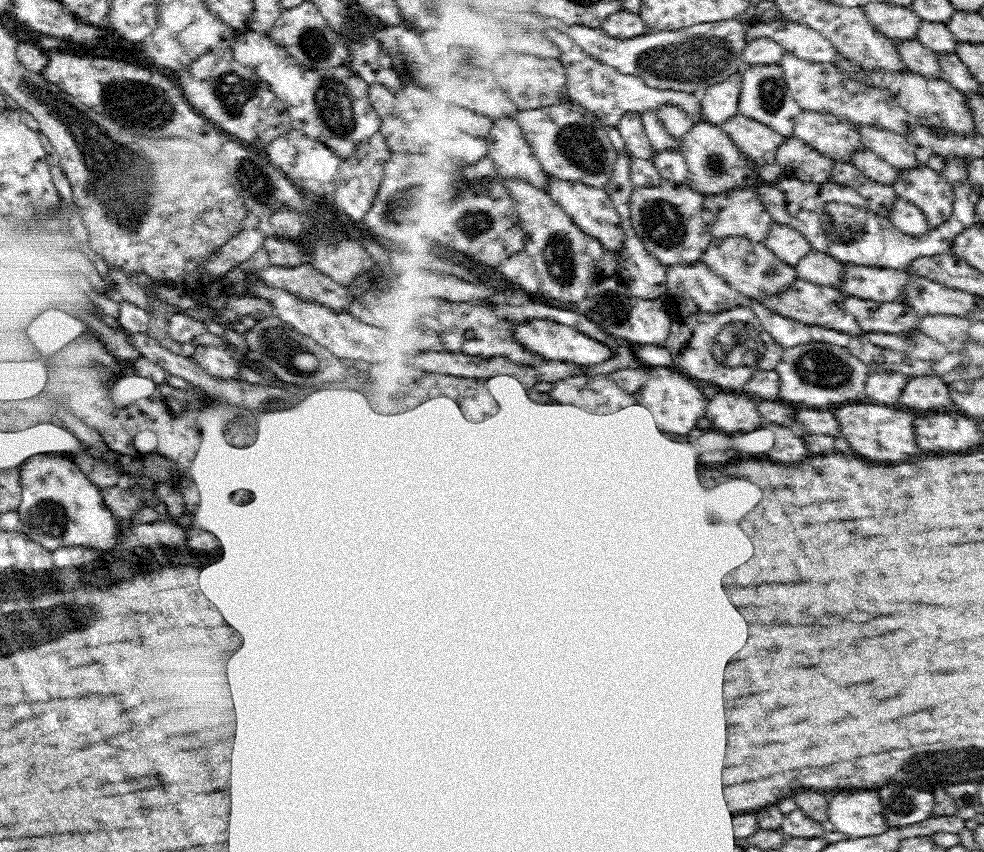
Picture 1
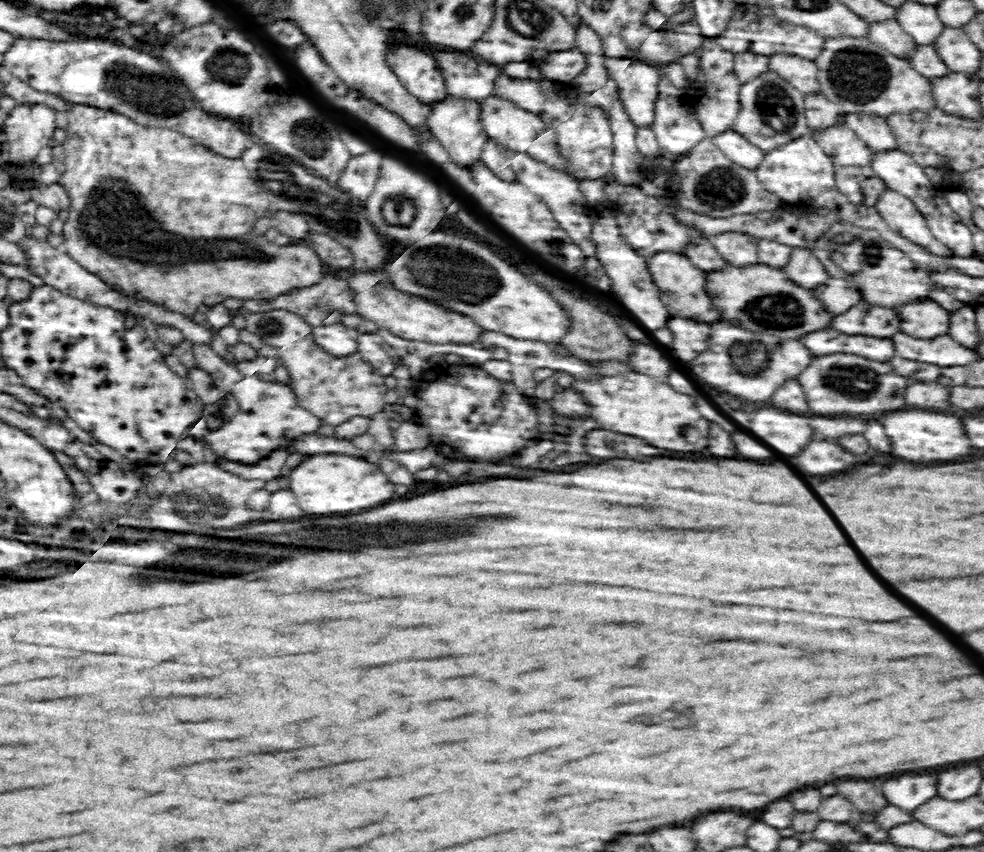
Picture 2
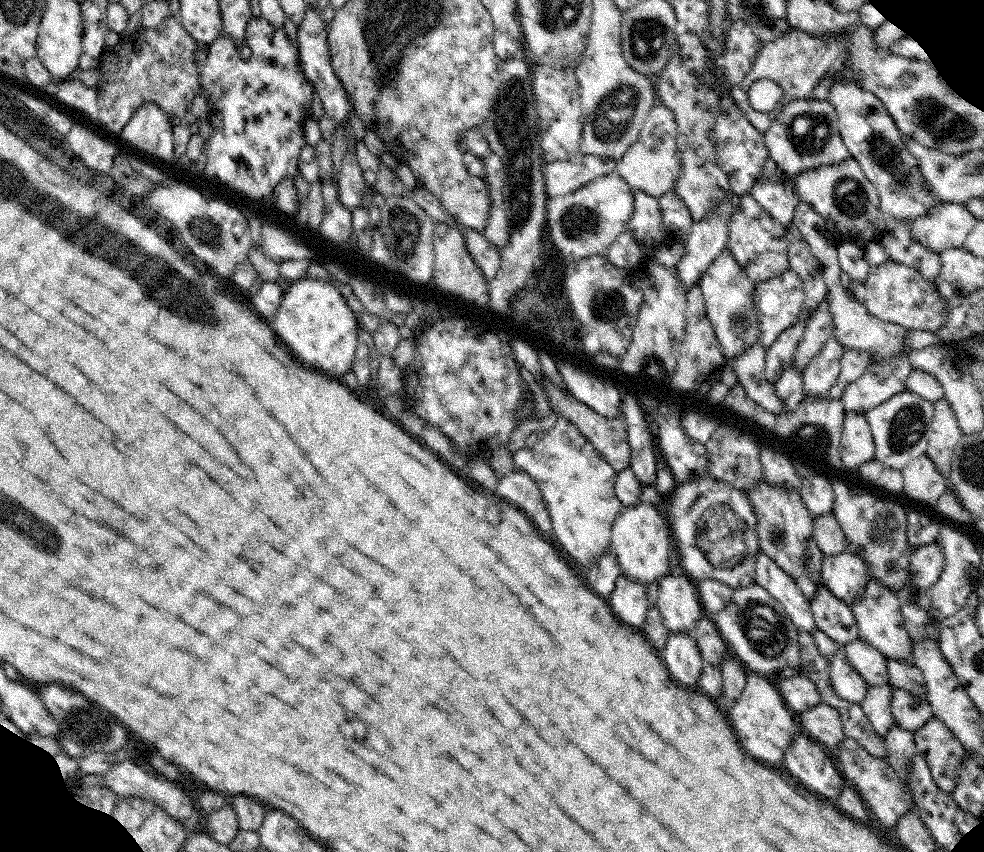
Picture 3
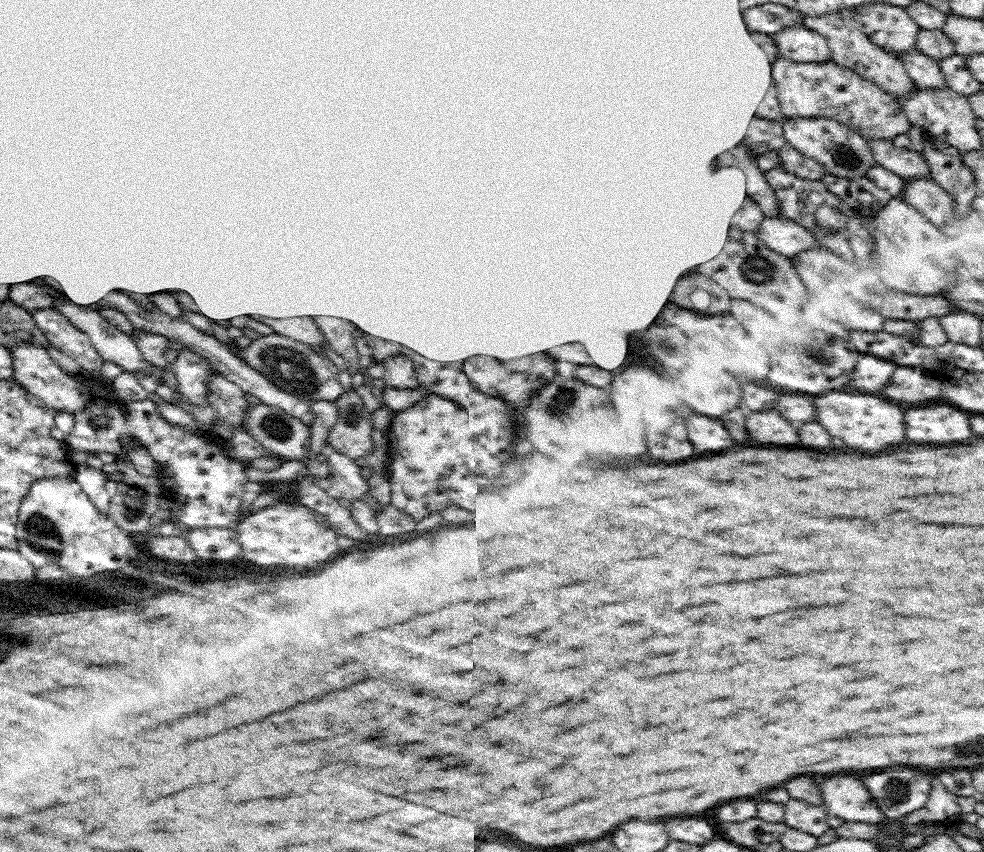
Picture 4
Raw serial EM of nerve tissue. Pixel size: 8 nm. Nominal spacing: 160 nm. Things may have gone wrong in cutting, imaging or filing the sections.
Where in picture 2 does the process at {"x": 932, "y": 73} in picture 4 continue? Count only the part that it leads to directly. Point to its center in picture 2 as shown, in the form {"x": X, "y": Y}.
{"x": 890, "y": 35}

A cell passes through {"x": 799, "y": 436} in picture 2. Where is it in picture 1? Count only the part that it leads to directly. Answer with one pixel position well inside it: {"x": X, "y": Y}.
{"x": 728, "y": 413}

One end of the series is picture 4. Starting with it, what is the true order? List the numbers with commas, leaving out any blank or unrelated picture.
4, 1, 3, 2

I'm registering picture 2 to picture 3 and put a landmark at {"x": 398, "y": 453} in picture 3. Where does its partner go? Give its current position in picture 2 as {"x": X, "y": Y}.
{"x": 474, "y": 500}

